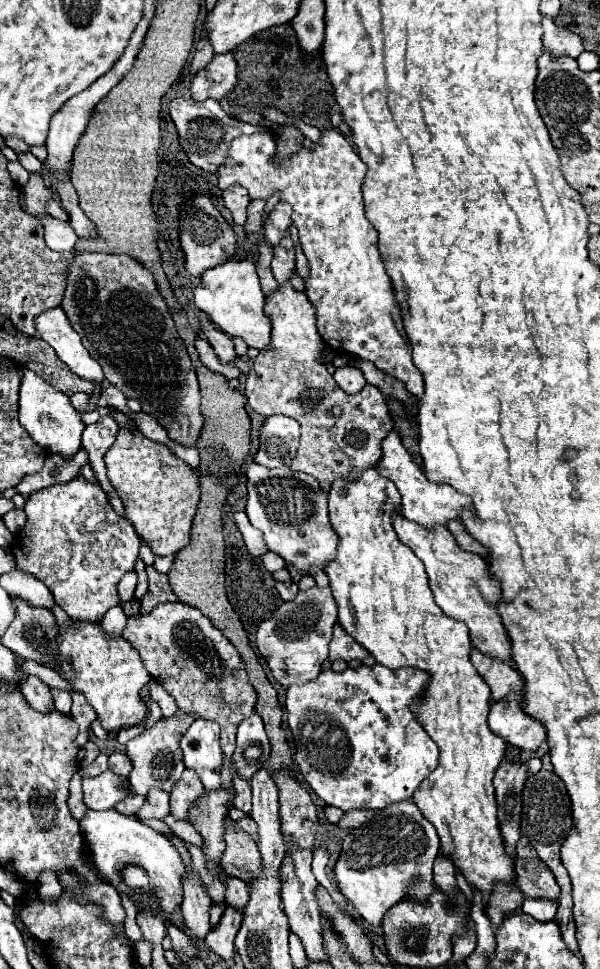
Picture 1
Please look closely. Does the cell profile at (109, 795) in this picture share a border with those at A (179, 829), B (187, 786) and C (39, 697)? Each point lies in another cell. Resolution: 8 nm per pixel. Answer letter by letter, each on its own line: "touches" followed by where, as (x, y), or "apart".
A: apart
B: apart
C: apart

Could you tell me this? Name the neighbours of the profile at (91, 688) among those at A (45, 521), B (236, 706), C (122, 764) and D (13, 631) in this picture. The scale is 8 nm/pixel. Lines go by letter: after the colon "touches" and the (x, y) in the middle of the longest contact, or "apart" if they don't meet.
A: touches (86, 621)
B: touches (139, 654)
C: apart
D: touches (58, 648)

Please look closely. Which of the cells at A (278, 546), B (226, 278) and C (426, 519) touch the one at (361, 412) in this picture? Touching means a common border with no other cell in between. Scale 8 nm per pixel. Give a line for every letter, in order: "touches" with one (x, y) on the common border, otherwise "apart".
A: touches (310, 475)
B: touches (270, 325)
C: touches (381, 446)

